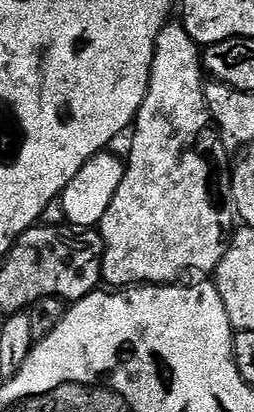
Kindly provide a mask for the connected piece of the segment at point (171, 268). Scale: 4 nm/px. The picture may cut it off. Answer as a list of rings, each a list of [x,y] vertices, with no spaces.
[[[168,23],[164,25],[155,40],[155,50],[153,51],[153,67],[149,75],[149,87],[145,99],[139,108],[139,114],[135,117],[135,124],[131,137],[131,154],[126,154],[125,168],[121,187],[117,187],[117,195],[113,195],[113,203],[109,203],[109,211],[105,211],[103,220],[99,222],[97,228],[103,234],[103,281],[111,284],[111,287],[134,287],[137,285],[178,285],[180,283],[198,283],[210,278],[214,274],[215,268],[221,263],[221,259],[227,250],[229,240],[229,228],[223,222],[223,217],[219,214],[217,206],[211,202],[211,169],[207,166],[207,161],[195,150],[195,140],[203,133],[203,128],[209,125],[207,115],[207,104],[205,103],[205,70],[201,56],[201,47],[191,38],[189,31],[181,23]]]

